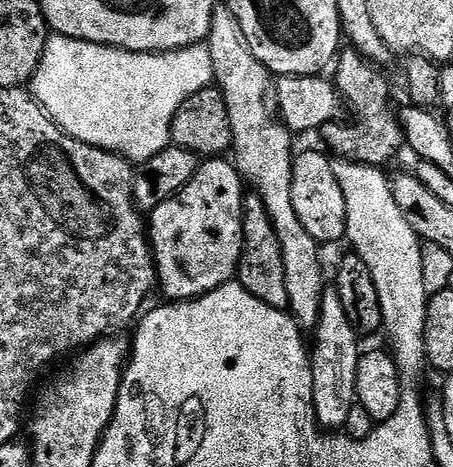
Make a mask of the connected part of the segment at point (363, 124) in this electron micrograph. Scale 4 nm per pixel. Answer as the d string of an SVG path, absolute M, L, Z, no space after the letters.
M346 46L341 49L336 60L338 73L332 76L332 83L343 97L354 107L354 124L323 124L320 137L327 144L335 157L351 160L369 167L381 169L386 163L397 161L399 152L406 144L406 135L402 133L402 121L399 109L394 109L394 100L390 97L390 80L379 65L365 60L354 48Z

